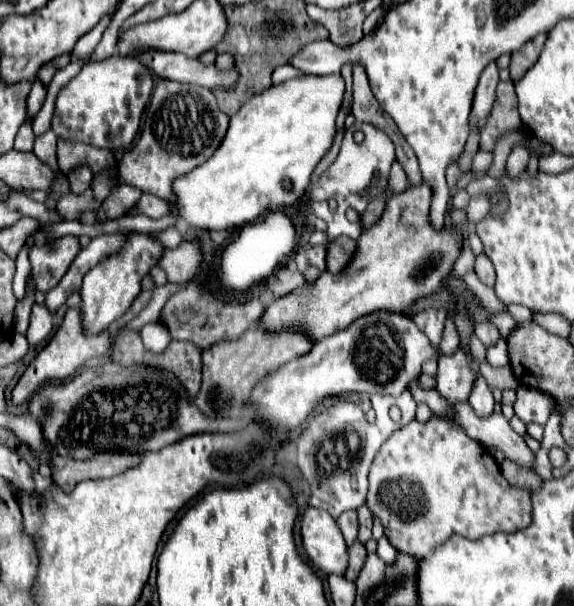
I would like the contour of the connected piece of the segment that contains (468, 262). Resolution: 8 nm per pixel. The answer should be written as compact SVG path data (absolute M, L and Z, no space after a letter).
M464 242L462 252L460 252L460 258L458 258L456 264L454 264L454 270L456 270L460 276L464 276L468 270L474 270L474 262L476 262L476 254L472 252L470 244Z

